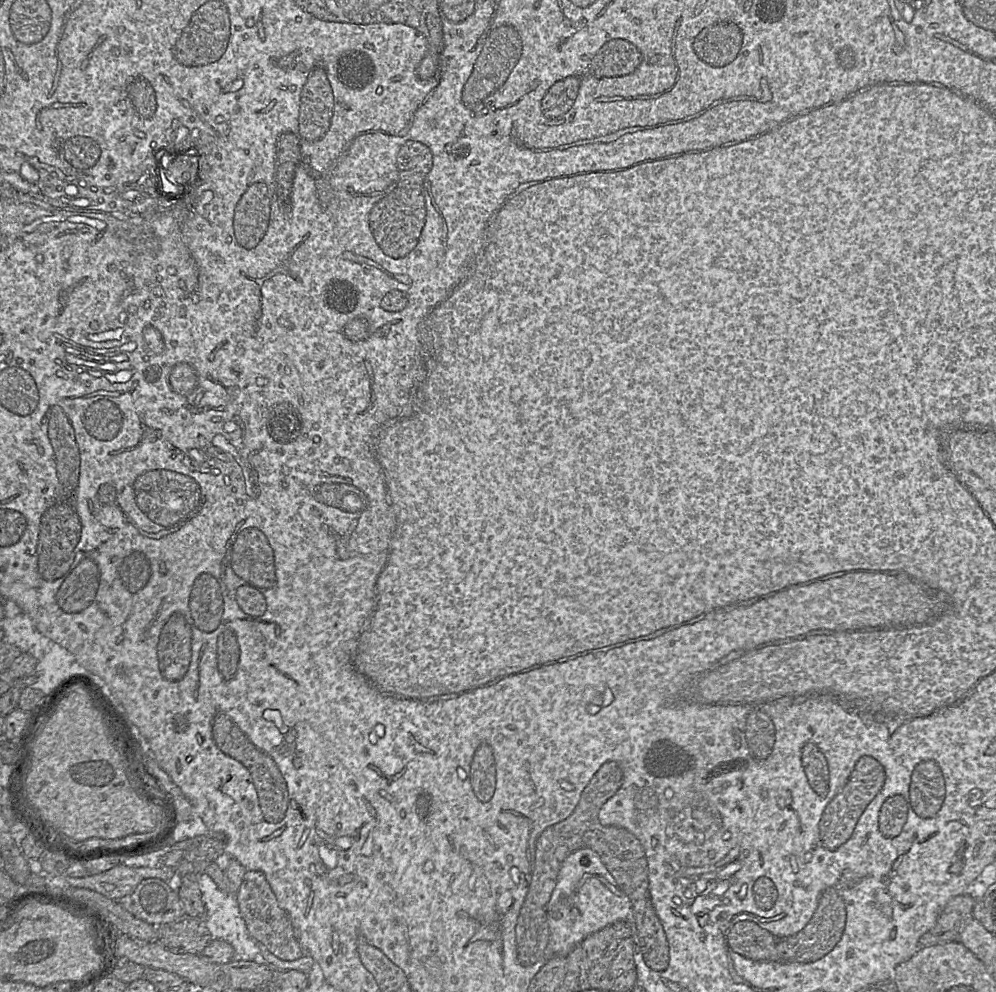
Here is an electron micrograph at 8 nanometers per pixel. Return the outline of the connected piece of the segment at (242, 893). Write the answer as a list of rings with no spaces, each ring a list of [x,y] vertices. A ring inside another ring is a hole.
[[[248,870],[236,894],[241,916],[249,934],[282,960],[292,961],[304,955],[286,911],[279,905],[265,875],[261,871]]]

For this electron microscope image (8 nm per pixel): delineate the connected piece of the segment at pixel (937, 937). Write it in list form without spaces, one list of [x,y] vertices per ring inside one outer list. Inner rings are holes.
[[[959,895],[950,899],[935,926],[920,937],[920,946],[958,941],[961,930],[973,918],[975,905],[976,900],[969,895]]]

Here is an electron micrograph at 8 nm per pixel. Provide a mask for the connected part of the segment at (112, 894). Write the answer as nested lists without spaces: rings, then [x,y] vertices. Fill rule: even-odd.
[[[119,864],[99,874],[82,878],[65,876],[65,880],[72,887],[90,889],[109,899],[119,900],[131,894],[147,878],[159,878],[172,883],[172,874],[174,872],[168,868],[128,867]]]

